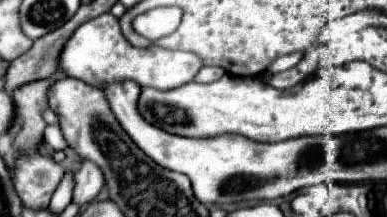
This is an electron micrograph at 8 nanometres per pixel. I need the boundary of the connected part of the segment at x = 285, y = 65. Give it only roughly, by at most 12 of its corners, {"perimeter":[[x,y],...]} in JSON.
{"perimeter":[[303,52],[283,56],[271,64],[269,70],[273,74],[281,70],[293,68]]}

